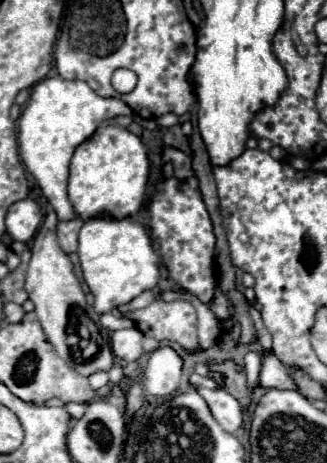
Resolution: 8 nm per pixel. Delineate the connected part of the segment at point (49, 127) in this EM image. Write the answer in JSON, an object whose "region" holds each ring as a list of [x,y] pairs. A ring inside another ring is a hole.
{"region":[[[54,76],[44,78],[32,86],[28,104],[18,118],[18,151],[24,168],[36,178],[44,196],[54,206],[58,220],[76,218],[74,208],[66,196],[68,166],[74,150],[86,142],[86,138],[90,138],[102,122],[124,114],[132,114],[130,106],[118,98],[102,98],[94,94],[94,90],[90,90],[90,86],[86,86],[82,80],[64,80]]]}

